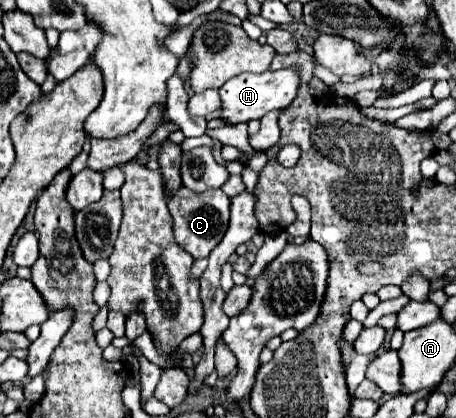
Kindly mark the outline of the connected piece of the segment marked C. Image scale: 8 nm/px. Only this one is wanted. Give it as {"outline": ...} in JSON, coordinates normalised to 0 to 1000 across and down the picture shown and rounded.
{"outline":[[[399,447],[382,471],[373,471],[368,500],[382,519],[386,581],[395,581],[395,591],[404,591],[425,620],[456,615],[461,600],[474,591],[474,581],[482,581],[482,572],[491,567],[491,553],[500,548],[504,476],[491,467],[487,452],[425,462]]]}

